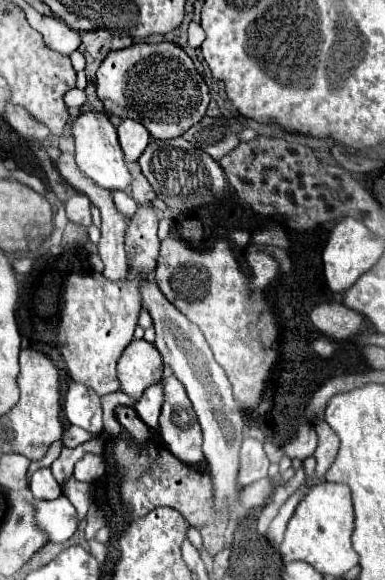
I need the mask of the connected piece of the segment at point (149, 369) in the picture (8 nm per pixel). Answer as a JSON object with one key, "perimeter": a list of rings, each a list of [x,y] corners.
{"perimeter":[[[145,339],[131,341],[117,363],[117,373],[121,391],[133,399],[139,399],[147,387],[161,381],[163,361],[159,351]]]}

